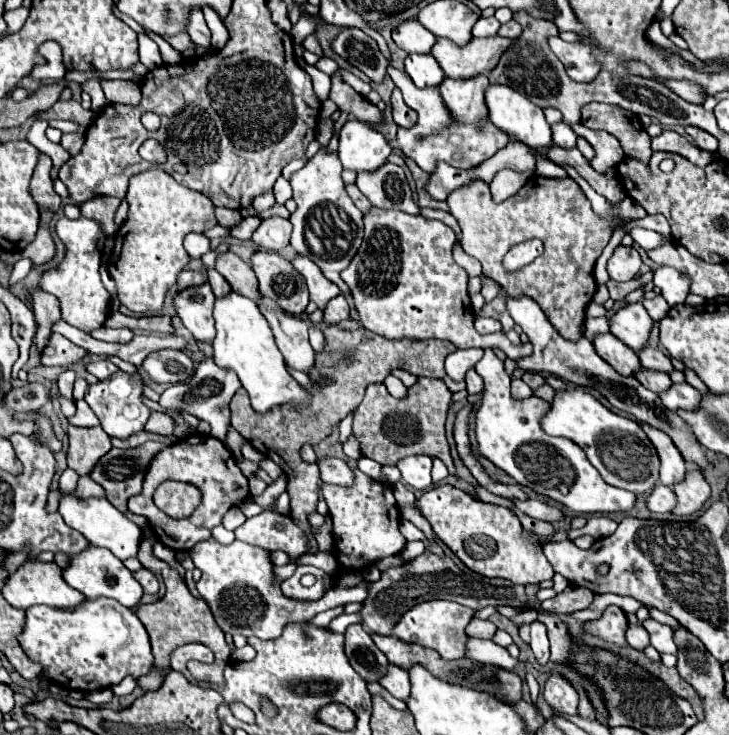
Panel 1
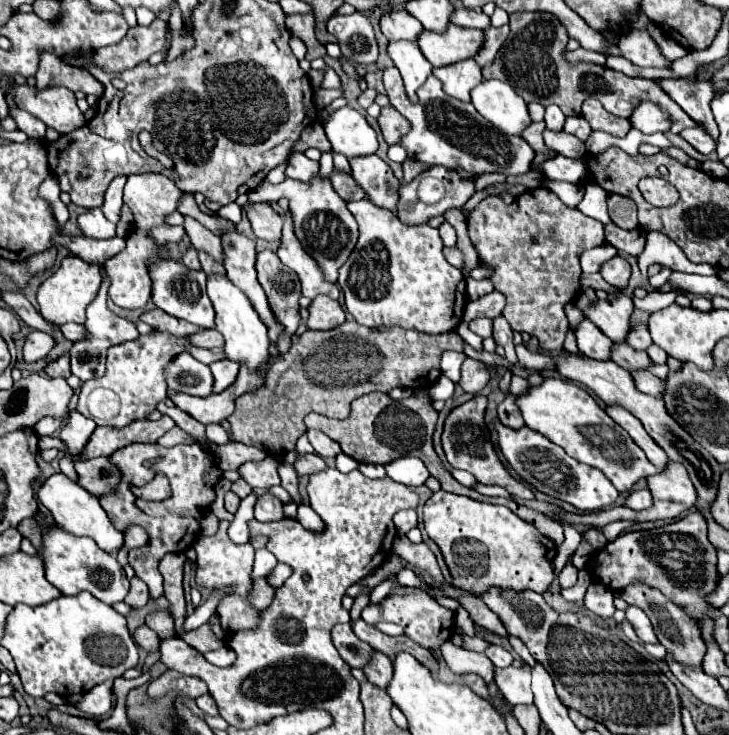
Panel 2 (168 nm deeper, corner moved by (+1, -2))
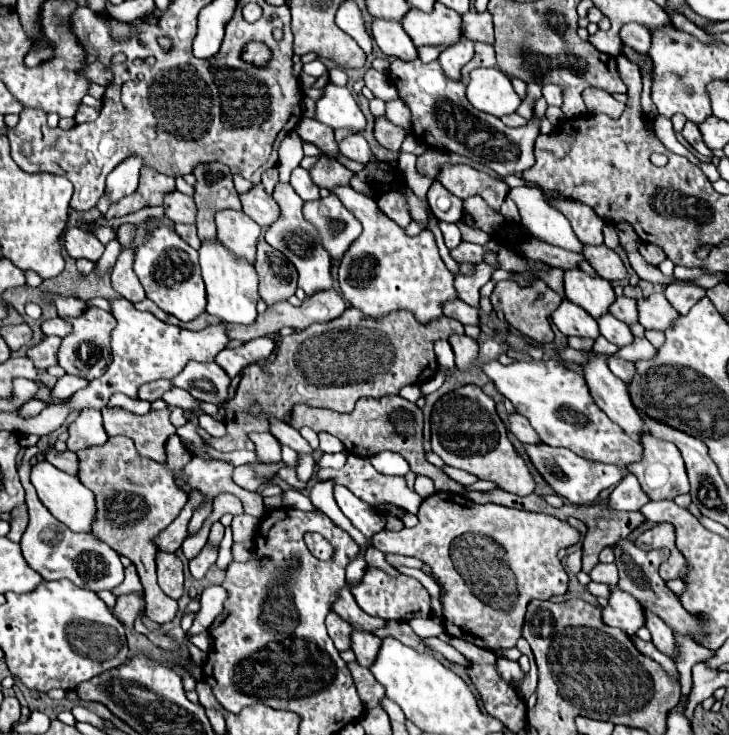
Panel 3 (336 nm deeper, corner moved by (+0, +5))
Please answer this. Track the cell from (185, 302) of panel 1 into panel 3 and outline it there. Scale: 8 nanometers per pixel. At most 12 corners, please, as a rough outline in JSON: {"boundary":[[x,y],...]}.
{"boundary":[[155,226],[135,248],[133,272],[163,312],[205,312],[193,250]]}

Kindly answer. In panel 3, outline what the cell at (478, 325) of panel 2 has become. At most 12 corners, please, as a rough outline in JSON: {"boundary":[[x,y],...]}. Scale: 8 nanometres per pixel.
{"boundary":[[447,300],[445,316],[461,324],[479,324],[479,310],[461,300]]}

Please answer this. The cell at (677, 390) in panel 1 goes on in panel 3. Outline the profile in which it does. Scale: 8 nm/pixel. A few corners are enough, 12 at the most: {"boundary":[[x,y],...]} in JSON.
{"boundary":[[611,354],[611,372],[623,382],[633,378],[633,362]]}

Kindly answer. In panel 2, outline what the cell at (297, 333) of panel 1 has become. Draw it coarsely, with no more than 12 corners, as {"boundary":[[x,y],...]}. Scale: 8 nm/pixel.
{"boundary":[[230,231],[224,241],[228,279],[244,291],[272,343],[284,325],[256,279],[256,243]]}

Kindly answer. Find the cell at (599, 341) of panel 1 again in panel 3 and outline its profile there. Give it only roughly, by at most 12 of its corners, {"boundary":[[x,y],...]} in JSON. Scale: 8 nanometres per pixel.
{"boundary":[[563,300],[551,314],[565,336],[597,338],[597,322]]}

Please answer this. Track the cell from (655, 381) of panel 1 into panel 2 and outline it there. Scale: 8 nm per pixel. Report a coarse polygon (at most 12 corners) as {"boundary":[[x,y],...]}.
{"boundary":[[628,343],[612,349],[612,361],[628,373],[648,371],[652,359]]}

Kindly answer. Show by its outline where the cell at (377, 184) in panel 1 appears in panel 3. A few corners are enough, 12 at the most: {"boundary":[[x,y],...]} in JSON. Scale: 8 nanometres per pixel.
{"boundary":[[349,134],[339,148],[349,160],[369,164],[371,148],[361,134]]}

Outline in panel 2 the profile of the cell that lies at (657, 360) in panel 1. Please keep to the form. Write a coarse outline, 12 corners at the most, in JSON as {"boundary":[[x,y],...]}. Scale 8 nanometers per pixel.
{"boundary":[[632,325],[626,343],[636,351],[652,345],[646,325]]}

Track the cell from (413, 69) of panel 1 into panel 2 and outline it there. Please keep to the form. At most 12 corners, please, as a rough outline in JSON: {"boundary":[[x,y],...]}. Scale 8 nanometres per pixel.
{"boundary":[[392,41],[388,55],[406,93],[432,75],[432,65],[410,41]]}

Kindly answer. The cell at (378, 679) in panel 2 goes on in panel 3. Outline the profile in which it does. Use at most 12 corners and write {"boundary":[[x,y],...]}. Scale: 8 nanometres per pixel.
{"boundary":[[365,630],[351,632],[351,650],[361,666],[377,656],[381,638]]}

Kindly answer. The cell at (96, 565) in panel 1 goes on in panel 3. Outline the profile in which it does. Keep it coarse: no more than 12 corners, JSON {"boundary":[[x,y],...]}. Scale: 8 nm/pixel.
{"boundary":[[25,449],[19,467],[29,526],[23,558],[43,580],[91,592],[123,582],[119,554],[93,534],[71,532],[41,506]]}

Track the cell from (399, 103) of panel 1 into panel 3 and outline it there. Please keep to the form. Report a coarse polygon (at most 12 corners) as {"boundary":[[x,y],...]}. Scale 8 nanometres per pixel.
{"boundary":[[387,118],[375,120],[373,134],[383,148],[399,152],[405,132]]}

